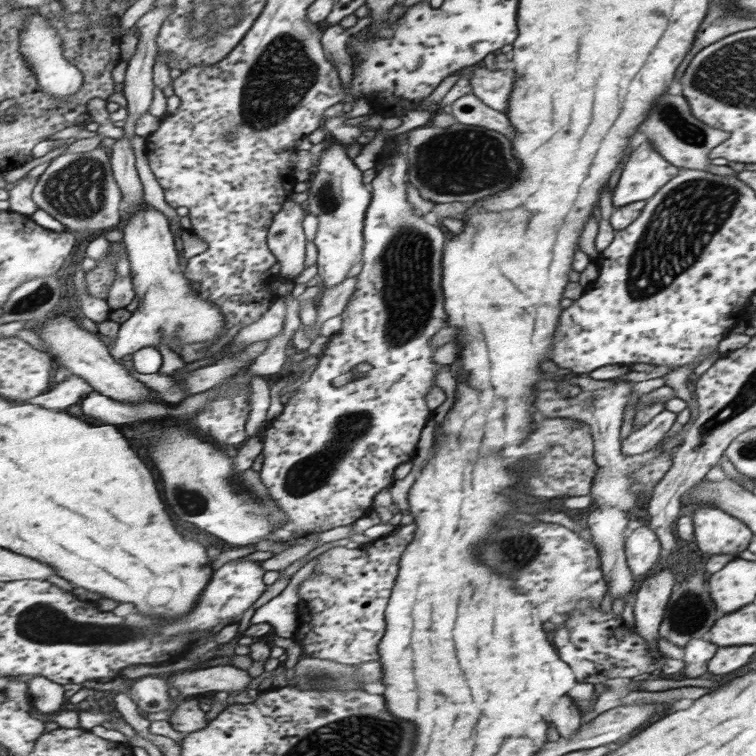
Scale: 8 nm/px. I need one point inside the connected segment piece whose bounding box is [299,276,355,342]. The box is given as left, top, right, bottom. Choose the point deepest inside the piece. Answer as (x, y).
(329, 303)

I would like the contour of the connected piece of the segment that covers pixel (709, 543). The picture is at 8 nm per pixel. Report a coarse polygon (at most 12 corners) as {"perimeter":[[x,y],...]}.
{"perimeter":[[721,508],[693,512],[697,550],[734,557],[753,540]]}

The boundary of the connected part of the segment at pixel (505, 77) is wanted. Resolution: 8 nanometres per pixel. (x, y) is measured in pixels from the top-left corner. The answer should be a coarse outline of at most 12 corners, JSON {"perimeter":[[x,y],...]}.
{"perimeter":[[481,63],[467,72],[483,104],[505,113],[513,68],[489,71]]}

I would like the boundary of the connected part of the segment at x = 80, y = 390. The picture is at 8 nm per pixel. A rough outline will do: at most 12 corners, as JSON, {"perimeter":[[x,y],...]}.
{"perimeter":[[71,374],[23,403],[54,411],[77,404],[95,388]]}

